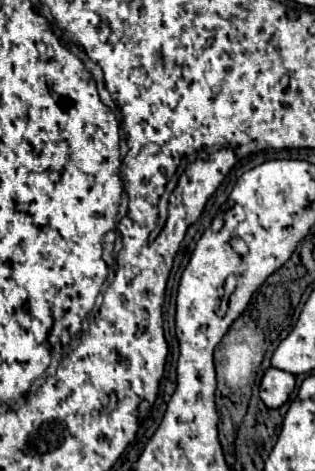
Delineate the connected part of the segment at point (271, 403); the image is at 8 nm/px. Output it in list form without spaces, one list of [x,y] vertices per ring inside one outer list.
[[[270,367],[260,383],[260,399],[268,409],[278,409],[288,401],[290,393],[294,391],[294,385],[296,379],[292,373]]]

